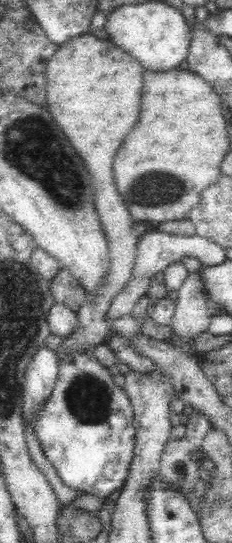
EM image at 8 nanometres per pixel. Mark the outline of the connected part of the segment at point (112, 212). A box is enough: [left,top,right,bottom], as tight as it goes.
[46,32,144,361]

